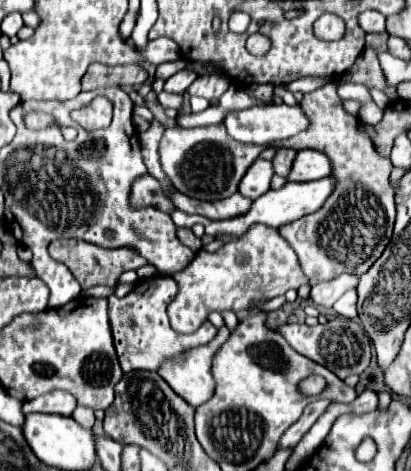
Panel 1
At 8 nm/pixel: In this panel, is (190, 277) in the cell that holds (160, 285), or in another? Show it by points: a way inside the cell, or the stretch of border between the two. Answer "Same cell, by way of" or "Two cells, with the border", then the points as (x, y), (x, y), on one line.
Two cells, with the border (173, 276), (176, 283), (178, 283), (179, 291), (167, 308), (170, 324)

